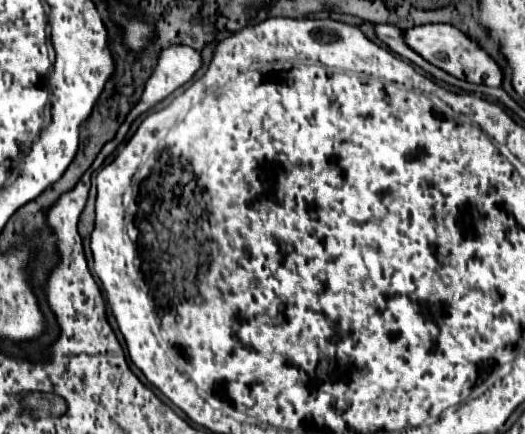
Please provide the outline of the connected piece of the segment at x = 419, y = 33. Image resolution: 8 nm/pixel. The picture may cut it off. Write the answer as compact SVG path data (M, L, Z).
M424 24L416 26L408 32L404 32L404 40L412 50L416 50L420 56L424 56L430 64L436 64L438 68L446 70L448 74L468 80L474 84L486 84L486 86L500 86L502 84L502 70L494 62L494 58L480 48L480 44L454 28L452 24Z

